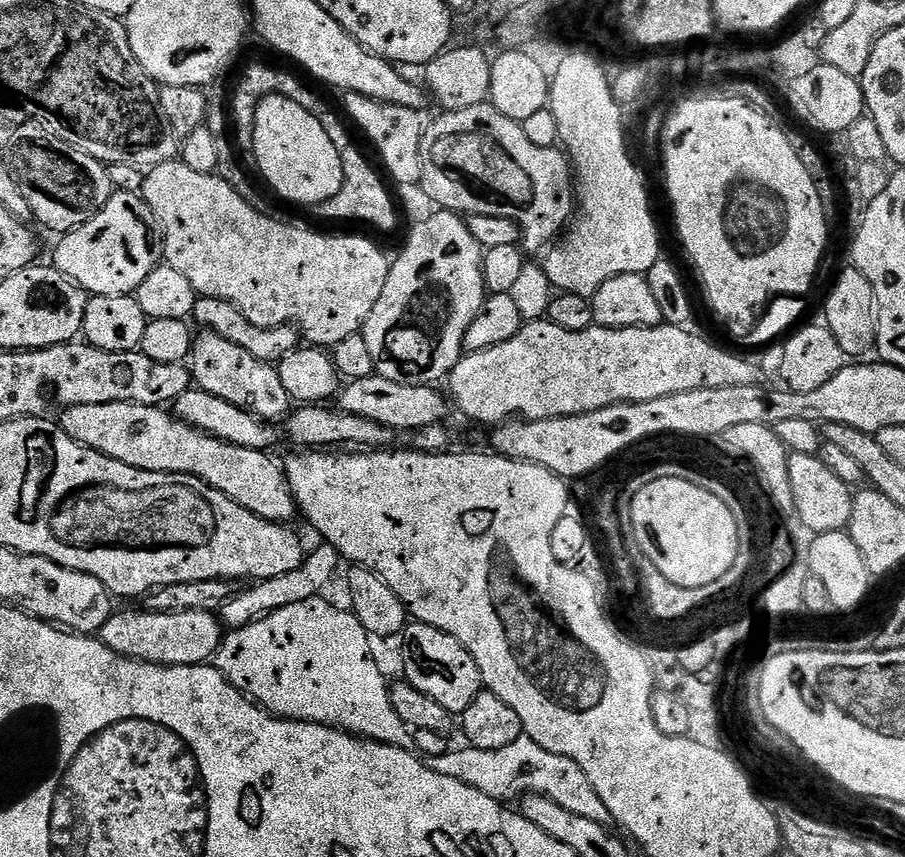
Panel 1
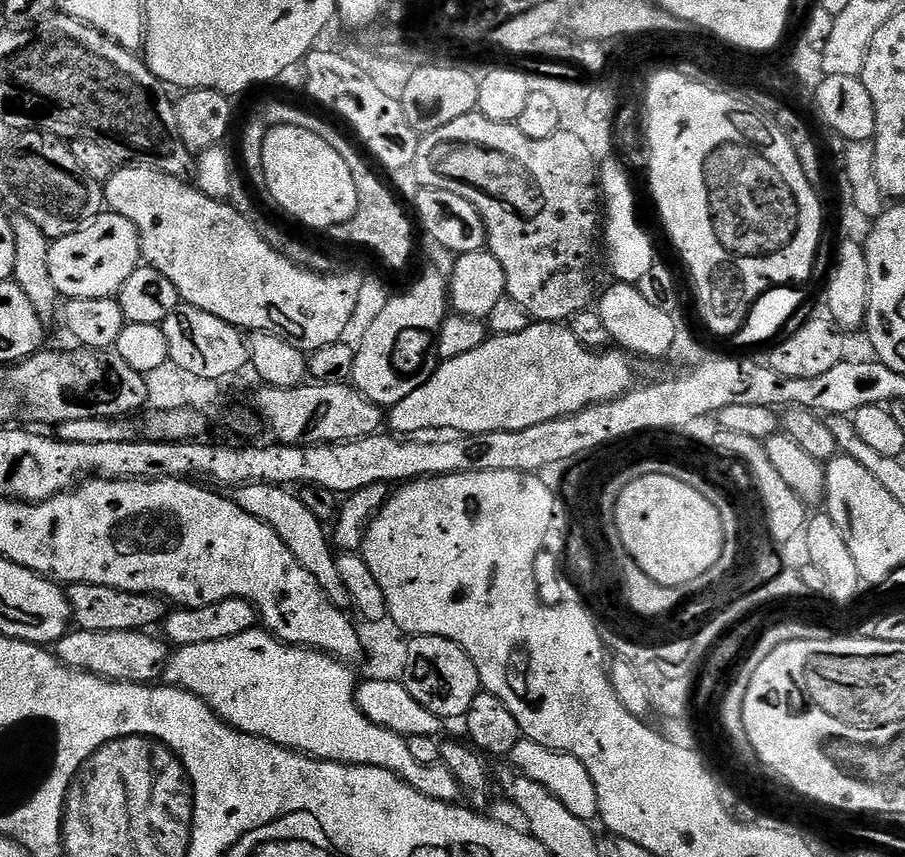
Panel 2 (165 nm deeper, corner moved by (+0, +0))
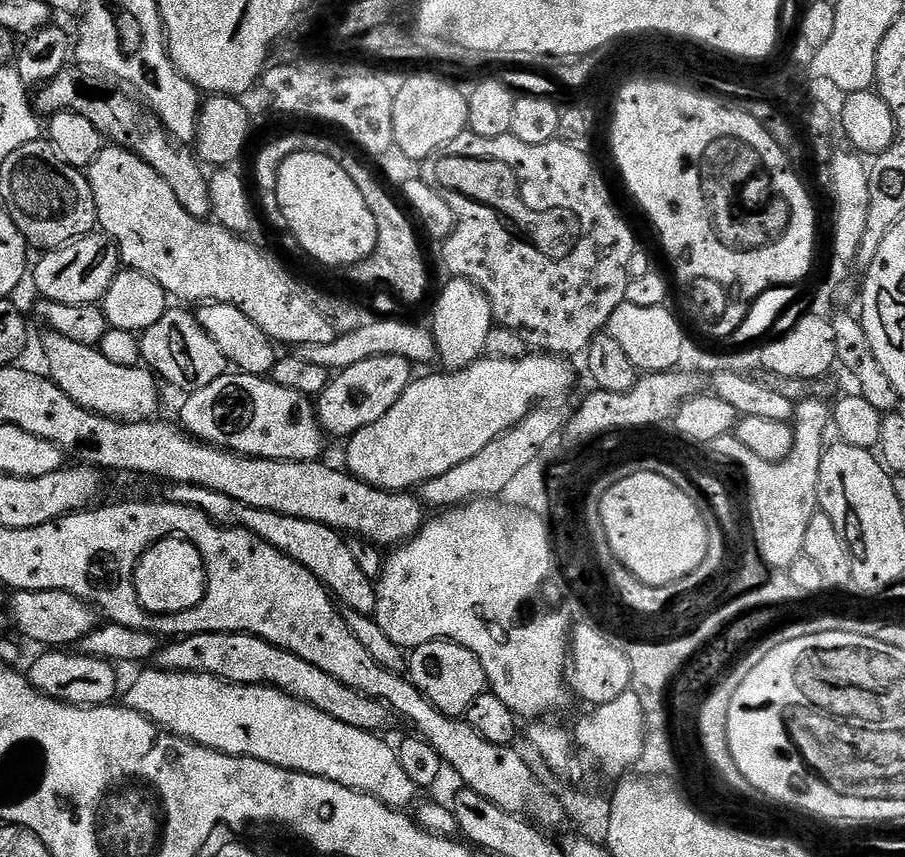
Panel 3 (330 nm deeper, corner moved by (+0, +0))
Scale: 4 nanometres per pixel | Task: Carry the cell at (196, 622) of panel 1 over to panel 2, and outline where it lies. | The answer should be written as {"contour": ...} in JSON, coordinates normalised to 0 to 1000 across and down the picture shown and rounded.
{"contour":[[[77,735],[67,747],[62,748],[60,761],[73,779],[85,779],[87,784],[103,784],[106,789],[112,789],[114,793],[127,793],[135,798],[166,798],[178,792],[179,781],[188,767],[187,753],[176,741],[175,743],[168,741],[172,740],[164,735],[157,737]]]}

